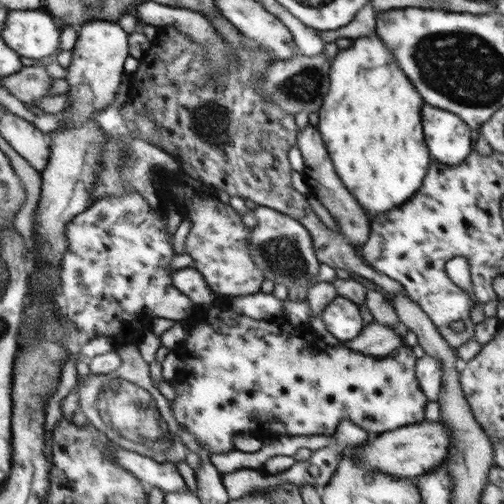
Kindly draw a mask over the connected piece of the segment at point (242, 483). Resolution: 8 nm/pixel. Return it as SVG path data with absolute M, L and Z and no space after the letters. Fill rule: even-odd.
M297 461L288 471L276 475L264 476L254 469L239 469L232 473L224 473L222 476L230 501L238 500L254 490L283 485L286 481L301 486L300 462Z

